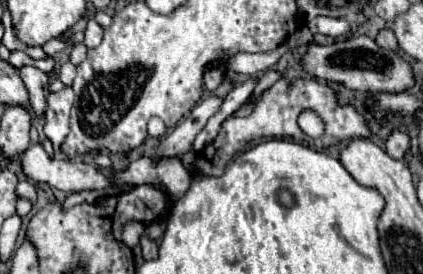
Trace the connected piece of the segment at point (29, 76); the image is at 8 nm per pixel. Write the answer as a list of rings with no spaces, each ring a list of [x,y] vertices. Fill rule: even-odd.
[[[24,66],[20,68],[20,76],[28,88],[30,94],[30,108],[34,114],[44,114],[46,110],[46,98],[44,98],[44,88],[48,86],[48,74],[38,70],[36,66]]]

